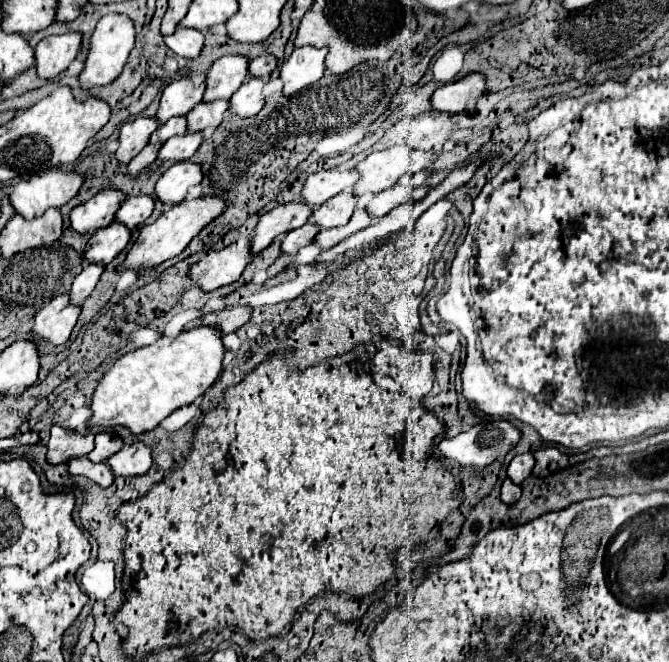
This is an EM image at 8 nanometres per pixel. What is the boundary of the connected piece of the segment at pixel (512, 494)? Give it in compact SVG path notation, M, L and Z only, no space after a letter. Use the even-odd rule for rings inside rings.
M508 478L502 482L502 502L504 504L514 504L514 502L518 502L518 498L520 498L520 486L516 486L516 484L512 484Z

